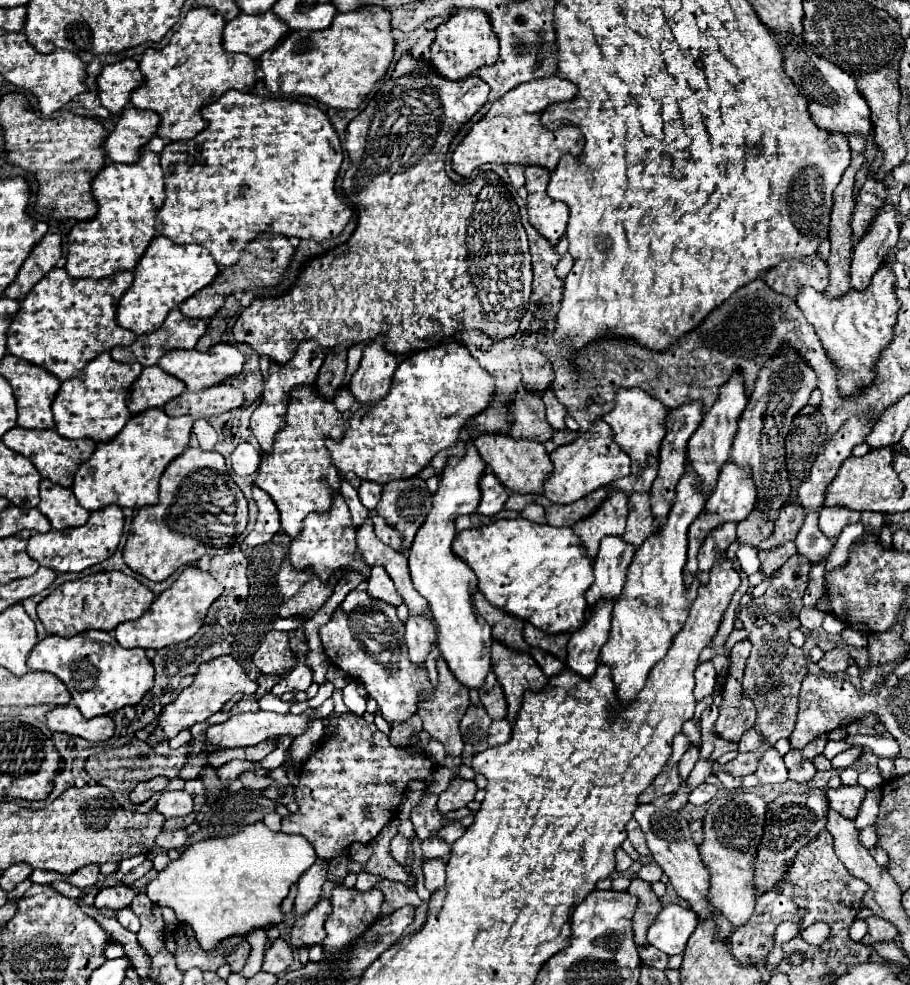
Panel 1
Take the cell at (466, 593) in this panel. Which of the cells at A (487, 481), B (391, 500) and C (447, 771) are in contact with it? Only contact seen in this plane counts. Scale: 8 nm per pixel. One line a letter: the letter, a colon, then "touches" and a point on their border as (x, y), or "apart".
A: touches (479, 490)
B: touches (422, 522)
C: touches (454, 675)

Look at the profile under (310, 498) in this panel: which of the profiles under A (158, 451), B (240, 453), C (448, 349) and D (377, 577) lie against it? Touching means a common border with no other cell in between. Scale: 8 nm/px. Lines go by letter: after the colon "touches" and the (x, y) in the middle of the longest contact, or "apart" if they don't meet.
A: apart
B: touches (258, 464)
C: touches (329, 451)
D: apart

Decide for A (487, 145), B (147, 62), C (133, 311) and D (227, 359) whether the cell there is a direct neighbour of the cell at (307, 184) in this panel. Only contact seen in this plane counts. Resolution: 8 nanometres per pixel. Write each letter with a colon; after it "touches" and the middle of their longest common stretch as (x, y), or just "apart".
A: apart
B: touches (205, 105)
C: touches (176, 242)
D: apart

